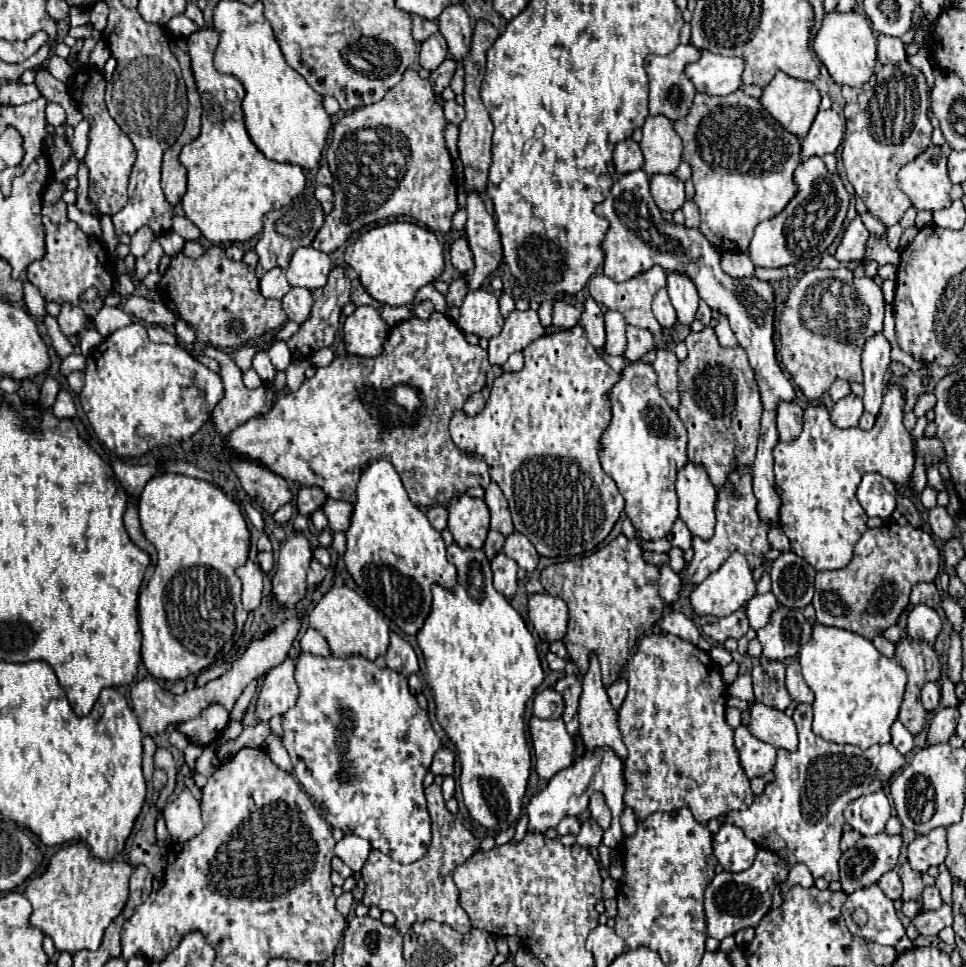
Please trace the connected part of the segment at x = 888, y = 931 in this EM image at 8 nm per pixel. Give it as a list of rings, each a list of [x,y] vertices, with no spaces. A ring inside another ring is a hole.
[[[877,885],[861,887],[853,893],[847,895],[847,901],[843,903],[841,909],[847,927],[853,935],[861,935],[865,941],[881,943],[881,945],[891,945],[895,947],[899,939],[905,935],[905,927],[895,915],[893,901],[883,895],[883,891]],[[855,909],[863,909],[867,913],[867,923],[859,927],[853,919],[851,913]]]

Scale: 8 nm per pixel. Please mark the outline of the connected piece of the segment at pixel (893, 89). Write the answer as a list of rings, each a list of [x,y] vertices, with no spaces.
[[[907,59],[901,61],[899,65],[881,65],[875,77],[877,77],[877,87],[873,89],[871,99],[861,101],[861,95],[859,95],[855,105],[845,107],[847,133],[843,139],[843,167],[855,193],[863,197],[867,211],[873,217],[877,217],[885,227],[891,227],[911,207],[907,195],[903,195],[903,191],[899,191],[897,187],[897,173],[903,165],[907,165],[909,161],[915,161],[931,145],[933,127],[927,115],[931,109],[931,89],[925,81],[925,75],[917,67],[913,67]]]

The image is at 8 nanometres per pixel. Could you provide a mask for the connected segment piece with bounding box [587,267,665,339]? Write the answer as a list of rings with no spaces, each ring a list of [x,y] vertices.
[[[653,267],[651,271],[645,271],[643,275],[637,275],[635,279],[629,279],[627,283],[617,283],[613,279],[609,279],[607,275],[603,273],[597,273],[591,281],[589,281],[589,293],[591,297],[601,305],[605,305],[607,309],[615,309],[619,313],[623,313],[625,321],[633,327],[639,327],[639,329],[647,329],[651,331],[657,339],[661,337],[661,325],[657,323],[655,317],[651,317],[651,301],[653,301],[653,295],[665,287],[665,271],[661,267]]]

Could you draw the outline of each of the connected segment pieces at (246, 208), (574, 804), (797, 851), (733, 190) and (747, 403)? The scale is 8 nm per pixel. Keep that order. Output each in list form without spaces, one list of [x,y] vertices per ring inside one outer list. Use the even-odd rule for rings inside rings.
[[[201,29],[195,35],[187,37],[191,67],[195,83],[201,93],[203,115],[201,115],[201,135],[183,147],[179,161],[187,169],[187,193],[181,199],[185,217],[201,231],[201,235],[211,243],[243,243],[253,239],[263,229],[263,215],[291,203],[305,189],[303,169],[295,165],[285,165],[265,159],[265,155],[253,145],[245,121],[243,121],[243,97],[245,89],[233,75],[223,75],[213,67],[213,55],[219,45],[219,35],[215,29]]]
[[[597,749],[595,753],[585,753],[583,759],[577,759],[571,767],[559,771],[549,785],[531,799],[531,803],[527,805],[527,815],[529,815],[529,831],[531,833],[547,833],[547,829],[557,827],[557,823],[567,817],[567,815],[581,815],[587,809],[591,791],[601,791],[605,793],[605,801],[609,803],[609,809],[613,815],[619,815],[619,801],[623,795],[623,787],[621,787],[621,775],[615,775],[615,767],[617,767],[617,757],[611,753],[611,749]],[[609,767],[609,771],[607,771]],[[615,803],[615,805],[611,805]]]
[[[799,703],[793,721],[799,729],[797,751],[779,749],[773,767],[775,779],[753,799],[745,811],[731,811],[725,821],[711,819],[709,831],[715,835],[723,823],[737,825],[761,849],[777,853],[787,863],[805,863],[811,875],[827,881],[839,879],[839,841],[843,829],[843,809],[849,801],[879,791],[895,771],[905,765],[905,757],[891,745],[871,745],[867,751],[851,745],[837,745],[817,737],[811,731],[813,707]]]
[[[743,91],[727,97],[697,93],[689,115],[673,127],[683,139],[683,159],[693,169],[693,201],[701,213],[699,231],[717,249],[745,253],[757,223],[779,215],[797,195],[793,173],[803,163],[801,141],[783,129],[759,99]]]
[[[711,327],[699,333],[689,333],[685,345],[689,355],[677,369],[681,397],[677,413],[689,433],[689,461],[705,467],[715,489],[721,489],[727,483],[729,473],[733,473],[739,465],[753,467],[763,405],[755,373],[743,347],[719,347]]]

